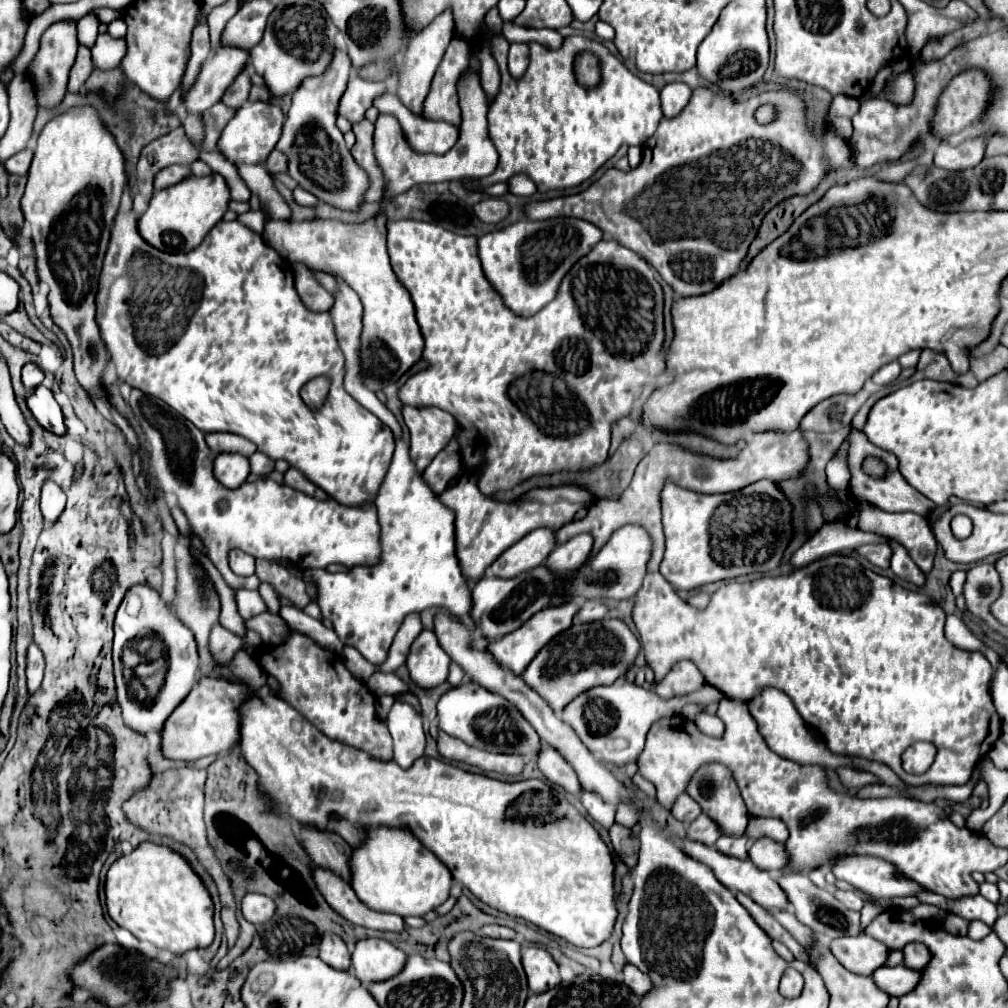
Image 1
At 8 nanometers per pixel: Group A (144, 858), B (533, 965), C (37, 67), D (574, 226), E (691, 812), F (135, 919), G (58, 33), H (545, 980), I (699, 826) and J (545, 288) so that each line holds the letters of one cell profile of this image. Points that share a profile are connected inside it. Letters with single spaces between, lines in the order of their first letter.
A F
B H
C G
D J
E
I

